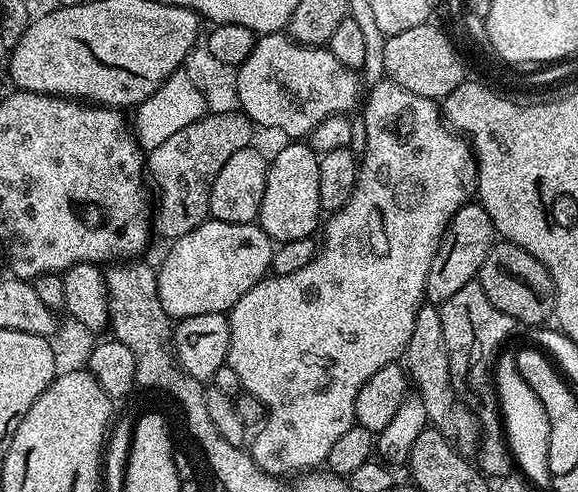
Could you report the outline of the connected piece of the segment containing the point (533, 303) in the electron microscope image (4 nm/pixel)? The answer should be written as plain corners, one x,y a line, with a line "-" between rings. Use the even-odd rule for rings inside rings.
506,240
496,241
491,247
489,256
485,256
485,264
481,264
477,279
479,287
489,296
489,300
505,316
515,319
516,323
527,325
527,328
542,327
555,313
555,285
553,276
525,248

